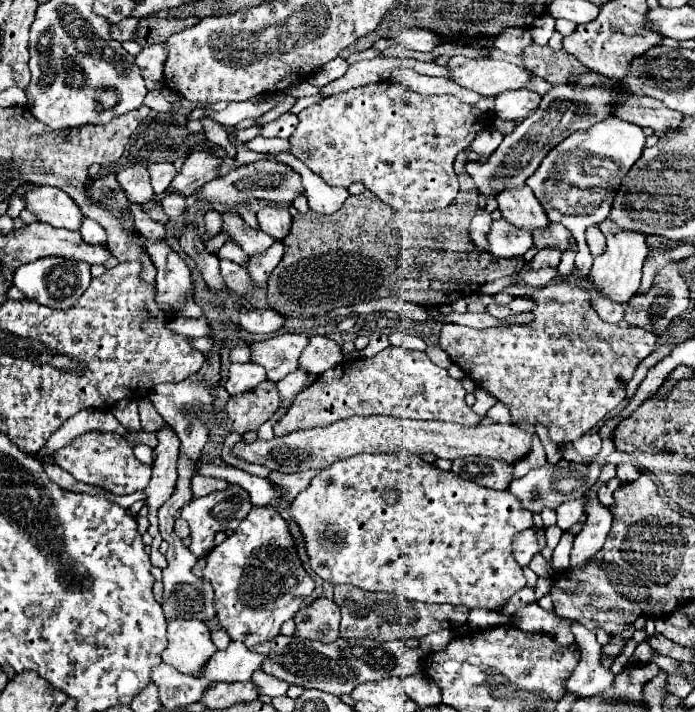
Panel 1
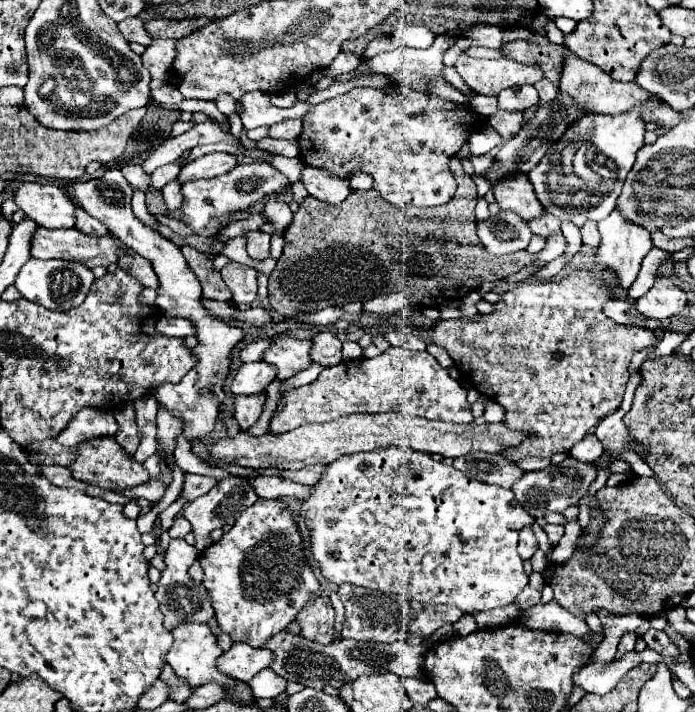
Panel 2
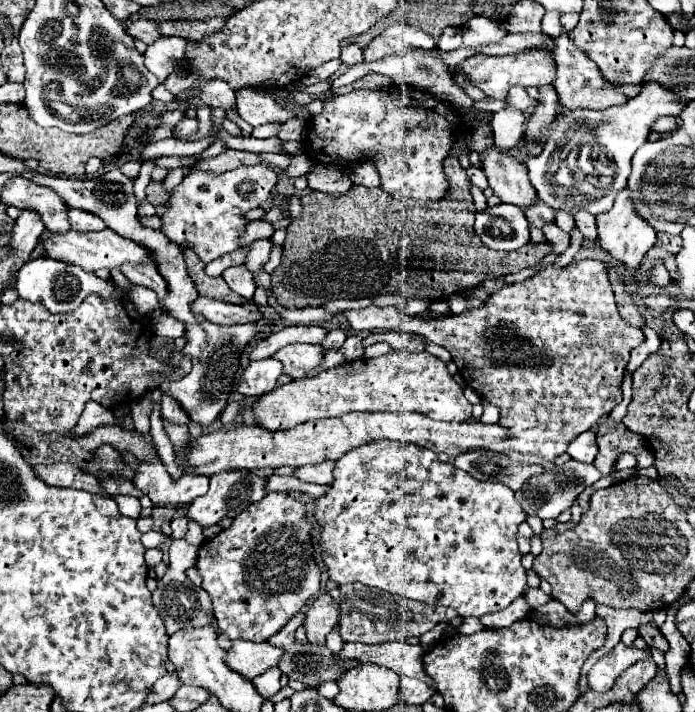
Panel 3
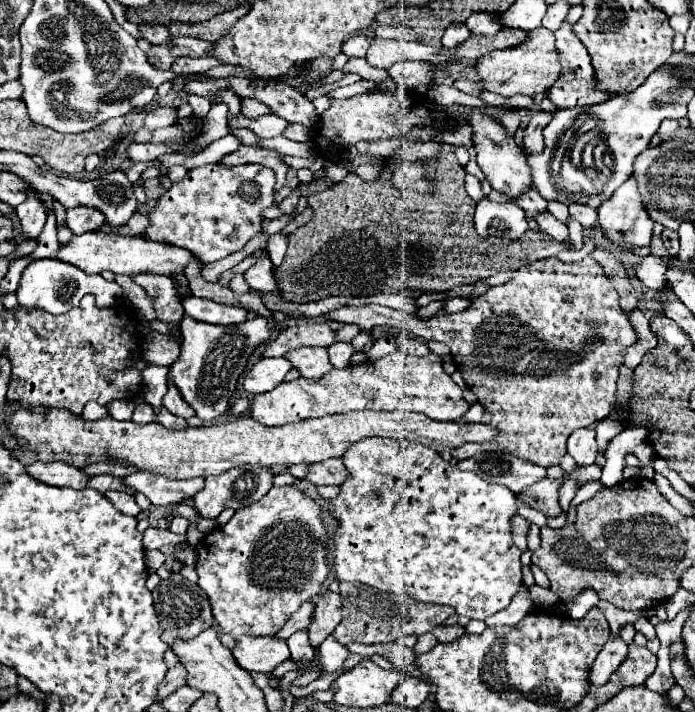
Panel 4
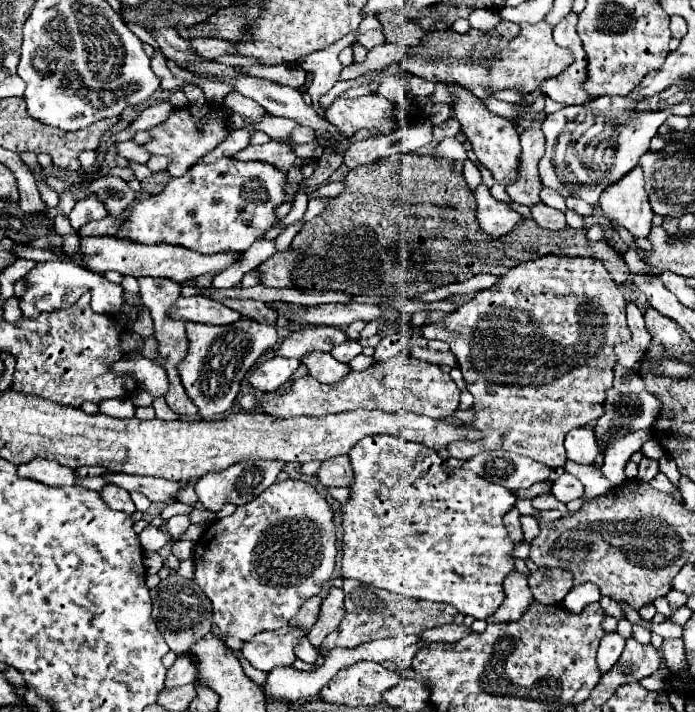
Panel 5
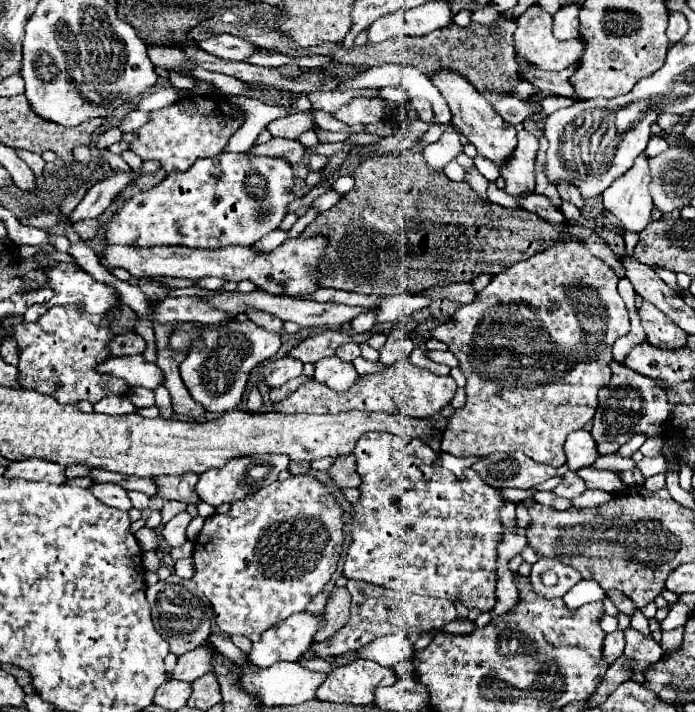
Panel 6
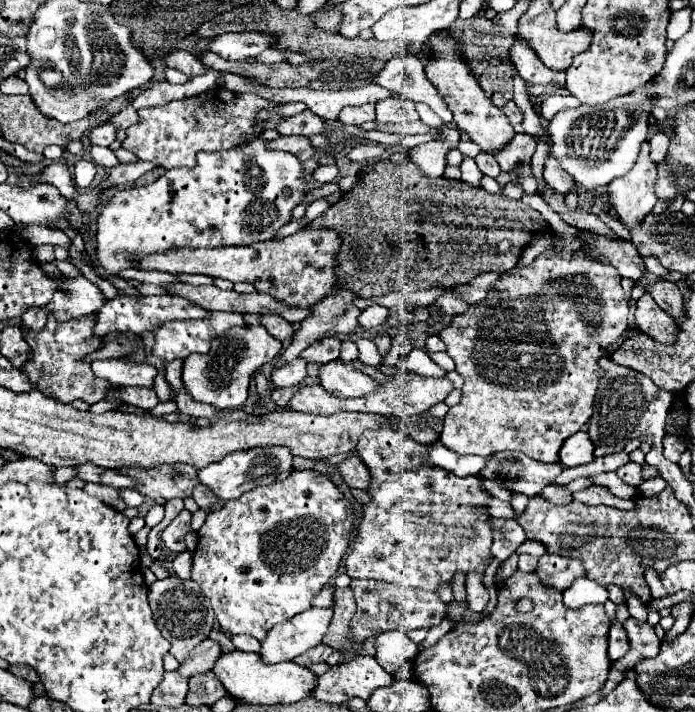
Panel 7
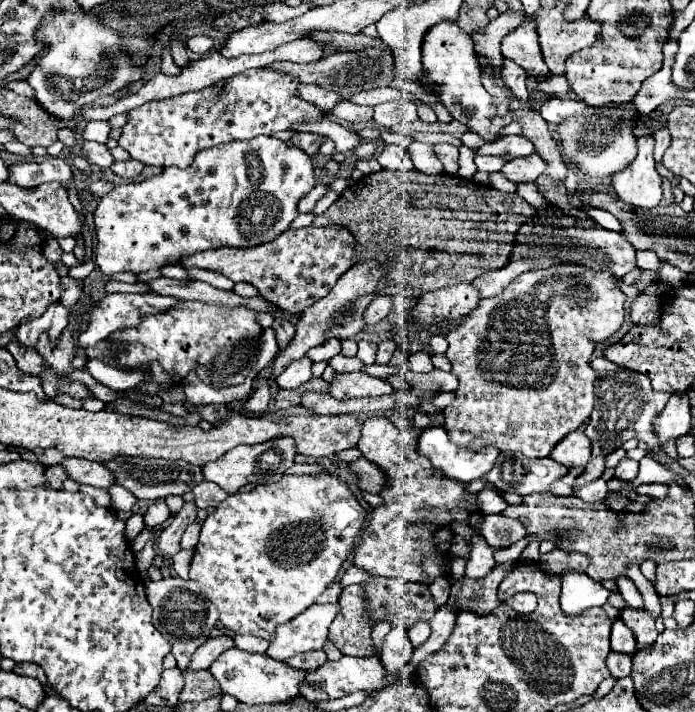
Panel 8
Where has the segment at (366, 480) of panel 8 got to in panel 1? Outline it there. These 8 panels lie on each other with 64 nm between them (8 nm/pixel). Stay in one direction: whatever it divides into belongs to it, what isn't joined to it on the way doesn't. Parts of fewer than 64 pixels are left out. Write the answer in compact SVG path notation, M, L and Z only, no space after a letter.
M304 470L304 472L296 472L296 474L282 474L282 472L272 472L268 476L270 482L278 484L284 490L284 498L286 500L294 500L298 492L302 492L310 480L318 474L318 470Z

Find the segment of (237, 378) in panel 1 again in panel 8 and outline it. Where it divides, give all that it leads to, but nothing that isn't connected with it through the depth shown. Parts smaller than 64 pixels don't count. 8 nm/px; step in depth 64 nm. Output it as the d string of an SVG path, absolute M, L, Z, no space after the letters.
M302 356L300 360L292 362L278 378L276 378L276 384L280 388L298 388L302 386L304 382L308 382L312 378L312 360L308 356Z

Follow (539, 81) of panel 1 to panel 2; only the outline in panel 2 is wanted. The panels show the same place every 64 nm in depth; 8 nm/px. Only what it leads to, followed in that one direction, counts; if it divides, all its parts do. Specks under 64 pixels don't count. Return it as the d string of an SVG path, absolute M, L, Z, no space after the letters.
M540 80L540 82L536 82L536 86L534 86L536 90L538 90L538 94L540 94L540 102L538 102L538 106L544 106L544 104L552 104L554 100L556 100L556 92L558 92L558 88L550 82L550 80Z

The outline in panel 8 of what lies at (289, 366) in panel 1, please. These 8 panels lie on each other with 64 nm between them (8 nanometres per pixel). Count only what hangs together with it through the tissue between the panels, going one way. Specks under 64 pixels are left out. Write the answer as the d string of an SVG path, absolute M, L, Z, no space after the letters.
M350 372L350 374L340 374L338 378L332 380L330 394L338 400L348 400L348 398L376 398L384 394L392 394L392 384L382 378L372 378L362 372Z

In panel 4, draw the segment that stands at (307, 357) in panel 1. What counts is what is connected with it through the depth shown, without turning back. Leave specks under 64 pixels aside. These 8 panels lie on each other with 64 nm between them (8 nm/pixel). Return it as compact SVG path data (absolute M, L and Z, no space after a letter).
M346 324L336 330L336 340L338 342L352 342L358 334L360 334L360 328L356 328L356 324Z

